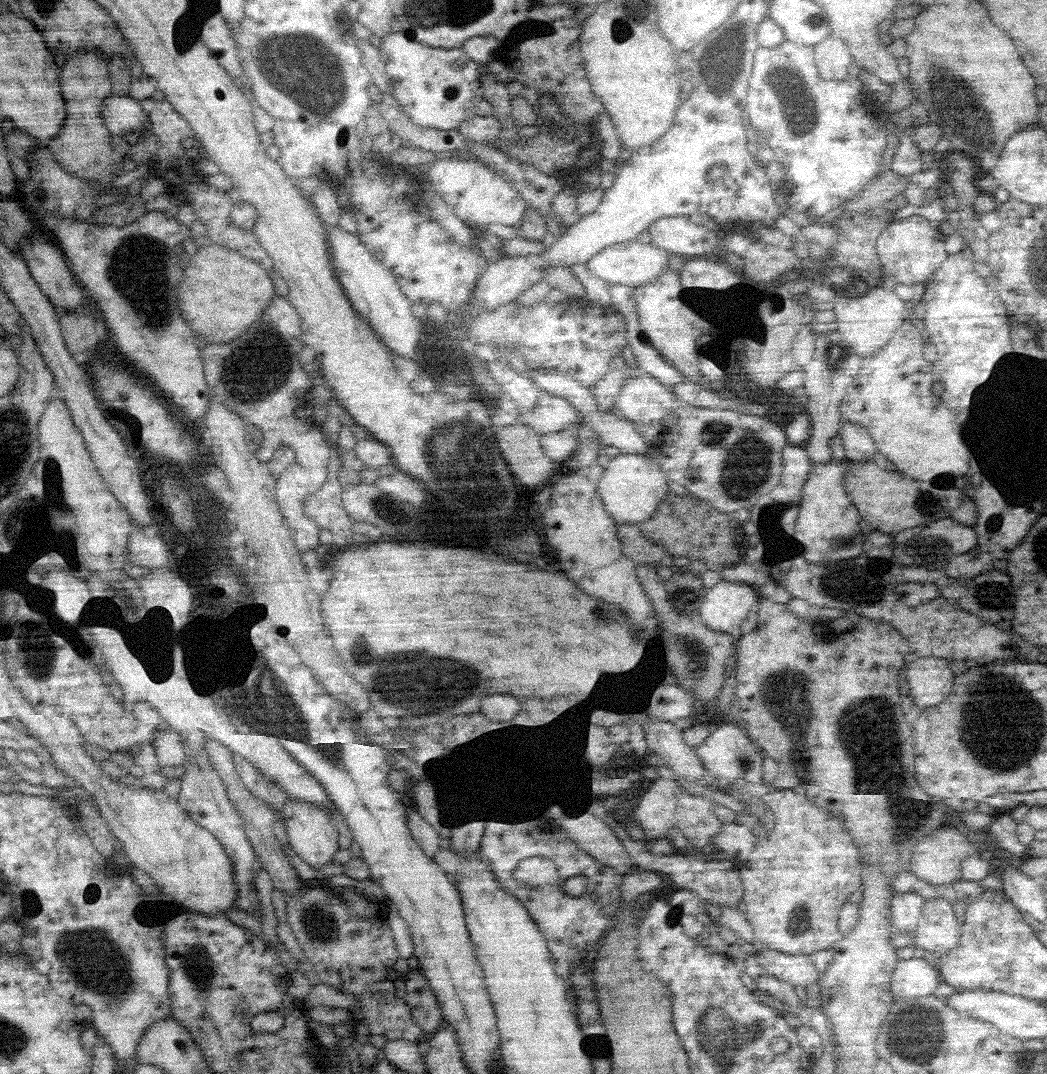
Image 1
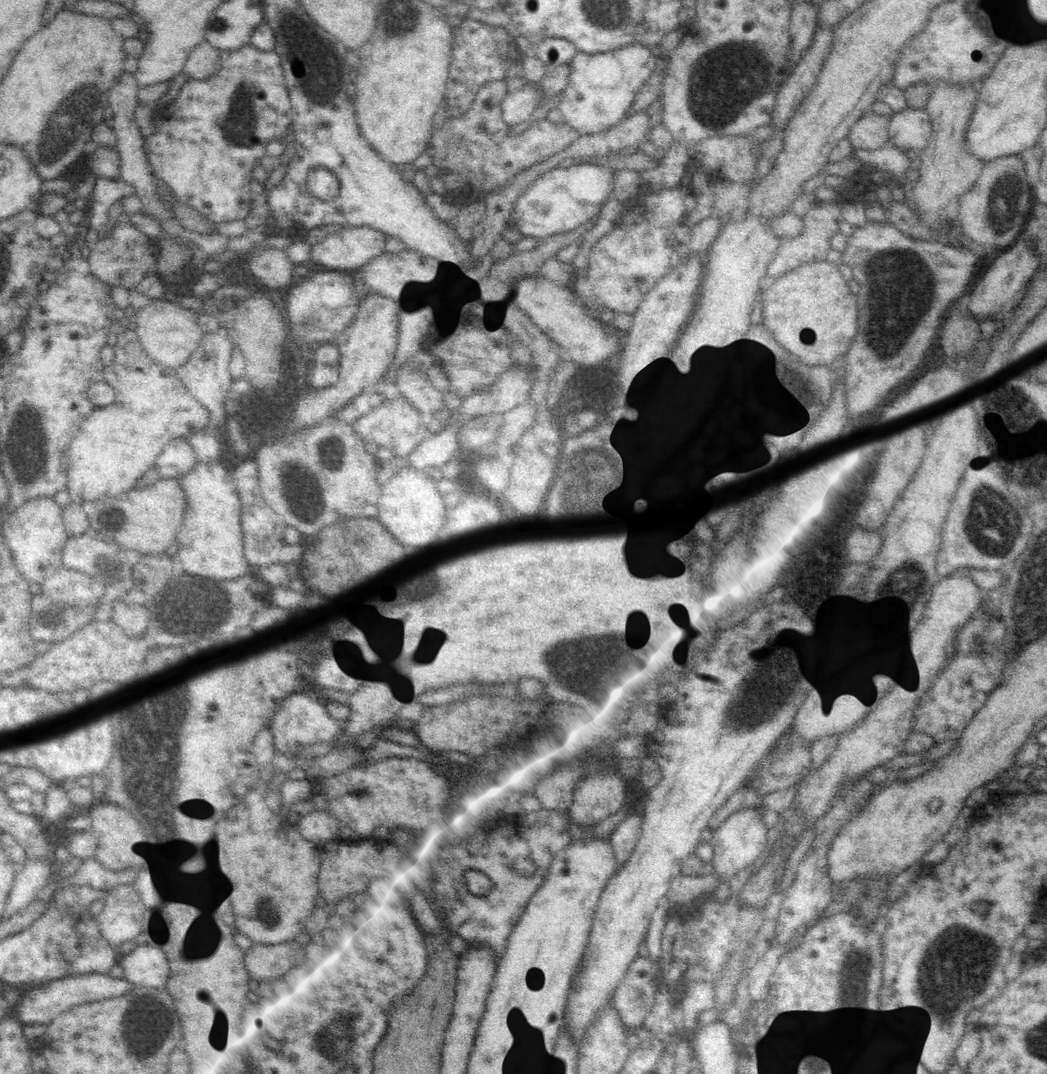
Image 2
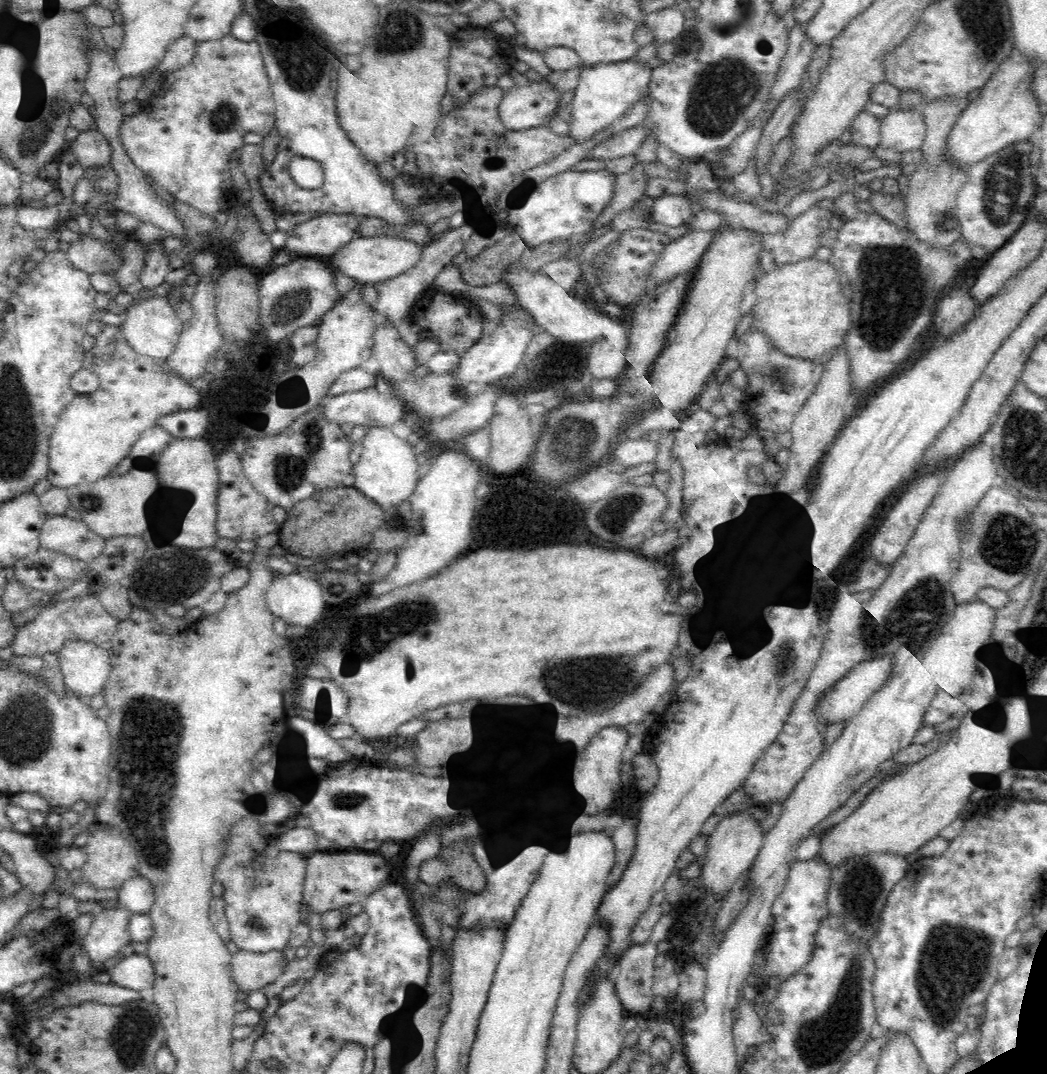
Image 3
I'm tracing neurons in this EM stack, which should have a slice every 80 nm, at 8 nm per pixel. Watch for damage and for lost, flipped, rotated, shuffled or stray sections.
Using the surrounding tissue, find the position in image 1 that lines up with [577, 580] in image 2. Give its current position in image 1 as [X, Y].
[449, 611]

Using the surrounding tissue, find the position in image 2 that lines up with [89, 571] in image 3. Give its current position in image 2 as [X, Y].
[111, 598]

